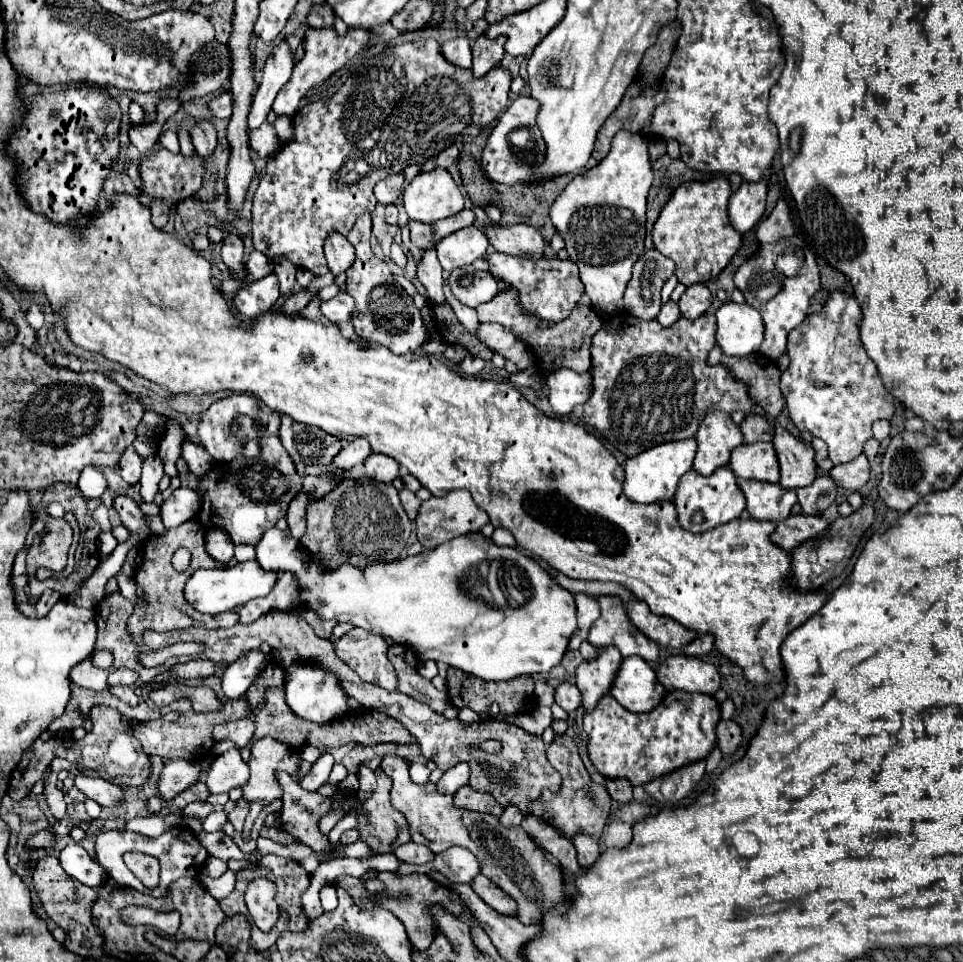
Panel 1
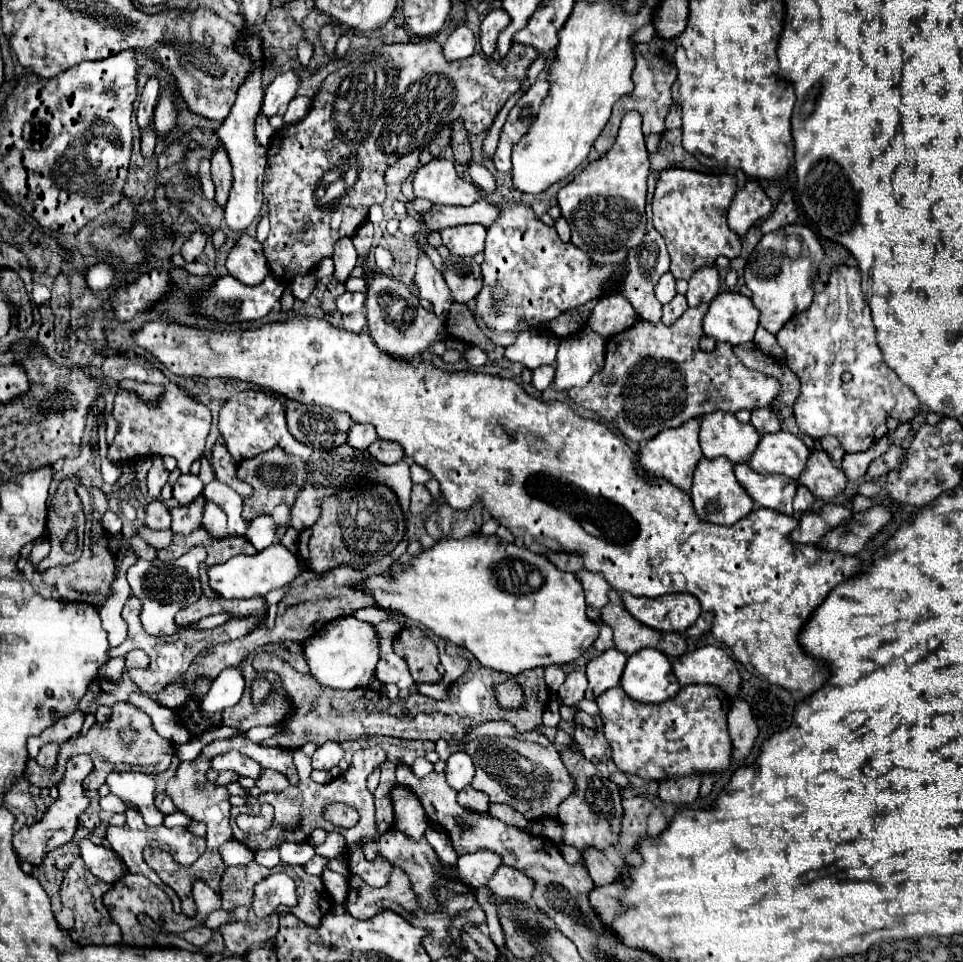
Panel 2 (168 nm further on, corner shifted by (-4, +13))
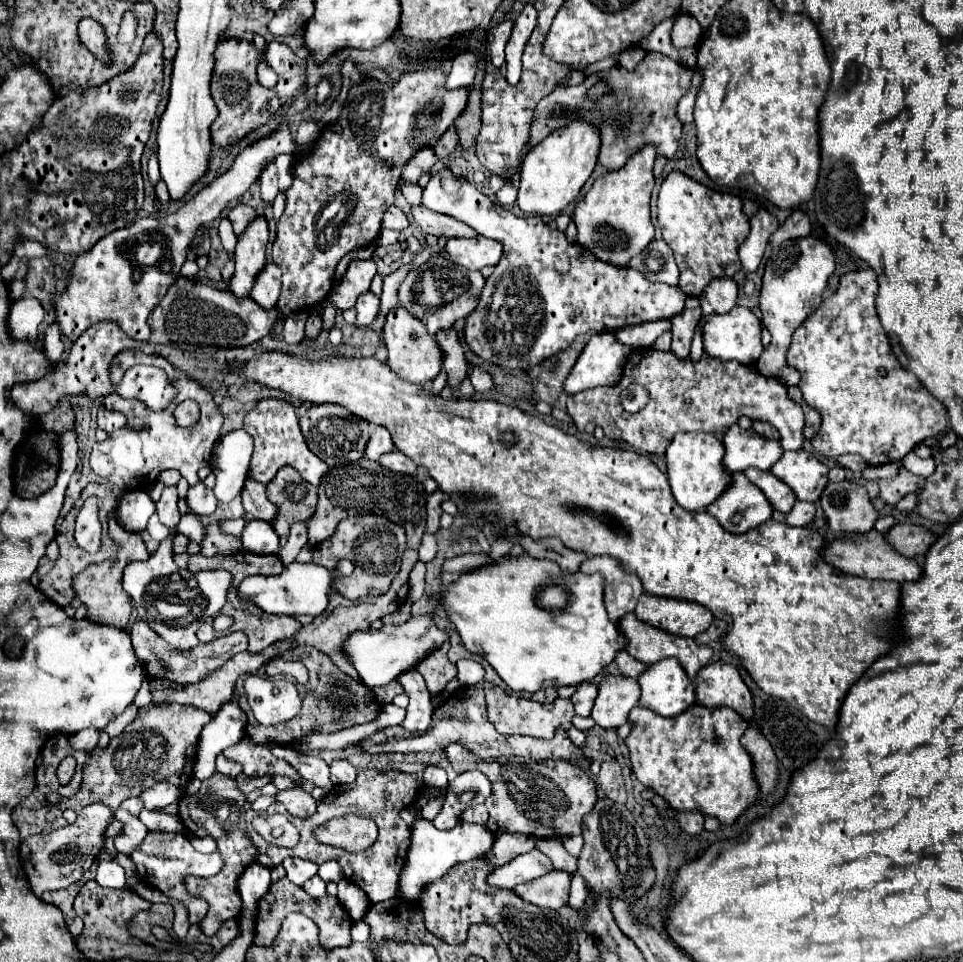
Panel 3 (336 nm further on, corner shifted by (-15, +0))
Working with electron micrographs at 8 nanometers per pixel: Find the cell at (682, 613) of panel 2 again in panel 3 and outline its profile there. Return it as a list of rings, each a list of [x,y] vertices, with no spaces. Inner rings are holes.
[[[643,593],[639,597],[635,615],[641,621],[679,637],[695,637],[703,633],[713,621],[709,609],[699,603],[671,597],[655,597],[649,593]]]

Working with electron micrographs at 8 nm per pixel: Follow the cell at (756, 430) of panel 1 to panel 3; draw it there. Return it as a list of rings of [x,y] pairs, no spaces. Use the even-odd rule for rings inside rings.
[[[753,421],[753,429],[755,429],[759,435],[767,437],[767,439],[777,439],[777,441],[779,441],[779,431],[777,431],[771,423],[767,423],[767,421]]]

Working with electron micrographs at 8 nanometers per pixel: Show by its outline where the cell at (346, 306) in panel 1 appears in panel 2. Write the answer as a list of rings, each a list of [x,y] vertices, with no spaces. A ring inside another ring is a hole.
[[[344,292],[342,296],[336,298],[336,308],[342,312],[342,314],[352,314],[352,312],[358,312],[362,310],[364,306],[364,294],[360,292]]]

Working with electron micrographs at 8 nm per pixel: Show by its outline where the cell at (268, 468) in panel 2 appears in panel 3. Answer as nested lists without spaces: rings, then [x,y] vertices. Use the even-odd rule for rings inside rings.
[[[281,467],[275,479],[267,485],[267,497],[279,507],[271,525],[279,537],[287,537],[293,523],[307,521],[315,513],[317,487],[303,481],[295,469]]]

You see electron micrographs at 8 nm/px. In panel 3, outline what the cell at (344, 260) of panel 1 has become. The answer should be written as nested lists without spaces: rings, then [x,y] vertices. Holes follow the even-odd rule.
[[[373,259],[369,261],[351,261],[347,273],[343,275],[341,283],[335,289],[335,295],[329,297],[337,305],[337,309],[345,311],[349,307],[355,307],[355,301],[359,293],[369,291],[369,285],[377,273],[377,265]]]

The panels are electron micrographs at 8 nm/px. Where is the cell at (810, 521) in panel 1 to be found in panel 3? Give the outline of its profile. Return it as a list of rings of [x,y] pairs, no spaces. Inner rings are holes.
[[[869,531],[865,535],[851,535],[851,539],[841,541],[841,539],[831,539],[823,557],[831,563],[837,565],[839,569],[847,571],[849,575],[865,577],[865,579],[885,579],[885,581],[897,581],[897,583],[907,583],[907,581],[917,581],[921,579],[921,567],[917,565],[915,559],[907,559],[901,553],[897,553],[887,539],[879,531]]]

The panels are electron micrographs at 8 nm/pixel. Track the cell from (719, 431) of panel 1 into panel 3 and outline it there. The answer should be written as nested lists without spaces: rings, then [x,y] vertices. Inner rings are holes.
[[[733,425],[727,429],[725,437],[725,469],[745,471],[747,467],[757,467],[761,471],[769,471],[775,461],[783,455],[783,447],[779,441],[767,441],[765,437],[759,437],[753,429],[741,429],[739,425]]]

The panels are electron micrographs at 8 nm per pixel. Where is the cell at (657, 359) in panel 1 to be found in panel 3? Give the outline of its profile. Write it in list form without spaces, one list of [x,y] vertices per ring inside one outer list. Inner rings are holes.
[[[653,347],[635,349],[631,353],[627,365],[625,365],[623,377],[617,385],[601,387],[599,391],[591,389],[591,391],[583,391],[577,395],[569,395],[567,397],[567,413],[573,417],[573,421],[581,433],[593,433],[593,429],[597,425],[601,425],[609,439],[625,441],[635,451],[651,453],[651,455],[663,455],[667,445],[671,443],[673,435],[677,435],[677,433],[687,433],[687,431],[721,433],[723,429],[729,429],[731,425],[735,425],[741,415],[747,415],[751,419],[763,419],[763,421],[769,421],[773,427],[777,427],[777,431],[781,433],[781,439],[785,439],[785,441],[781,441],[785,451],[799,451],[799,449],[803,449],[803,443],[805,443],[803,409],[799,407],[799,403],[795,403],[787,397],[787,387],[779,379],[763,377],[763,375],[755,373],[751,367],[741,365],[737,361],[721,361],[721,359],[711,359],[707,355],[703,355],[701,361],[693,365],[689,359],[679,361],[671,351],[665,353],[665,351],[657,351]],[[631,383],[641,383],[651,395],[649,405],[643,411],[639,411],[637,415],[627,413],[619,403],[621,391],[627,389]]]

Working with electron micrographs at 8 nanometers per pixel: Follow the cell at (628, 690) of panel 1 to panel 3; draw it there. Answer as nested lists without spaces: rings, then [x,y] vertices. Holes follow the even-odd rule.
[[[663,659],[651,665],[641,677],[641,707],[661,717],[675,717],[695,703],[695,685],[679,661]]]

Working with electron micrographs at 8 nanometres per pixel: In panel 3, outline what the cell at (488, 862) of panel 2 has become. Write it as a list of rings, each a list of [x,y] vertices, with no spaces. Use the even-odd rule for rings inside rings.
[[[531,849],[531,851],[515,857],[513,861],[509,861],[501,869],[495,869],[487,881],[489,881],[489,885],[495,885],[499,889],[513,889],[515,885],[533,881],[549,871],[553,871],[551,859],[543,853],[539,853],[537,849]]]

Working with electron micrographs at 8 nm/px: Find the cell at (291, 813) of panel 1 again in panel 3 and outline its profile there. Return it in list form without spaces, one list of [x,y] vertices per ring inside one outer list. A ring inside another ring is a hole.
[[[243,737],[237,745],[229,747],[223,753],[227,759],[237,761],[243,765],[243,773],[247,777],[261,777],[261,775],[287,775],[295,781],[301,781],[297,771],[283,759],[275,757],[265,743],[253,743],[249,737]]]

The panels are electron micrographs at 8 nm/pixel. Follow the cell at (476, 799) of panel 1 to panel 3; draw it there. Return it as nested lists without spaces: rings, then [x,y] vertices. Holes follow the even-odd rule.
[[[477,805],[477,807],[465,809],[465,811],[461,813],[461,821],[485,825],[485,823],[487,823],[487,809],[485,809],[485,805]]]

